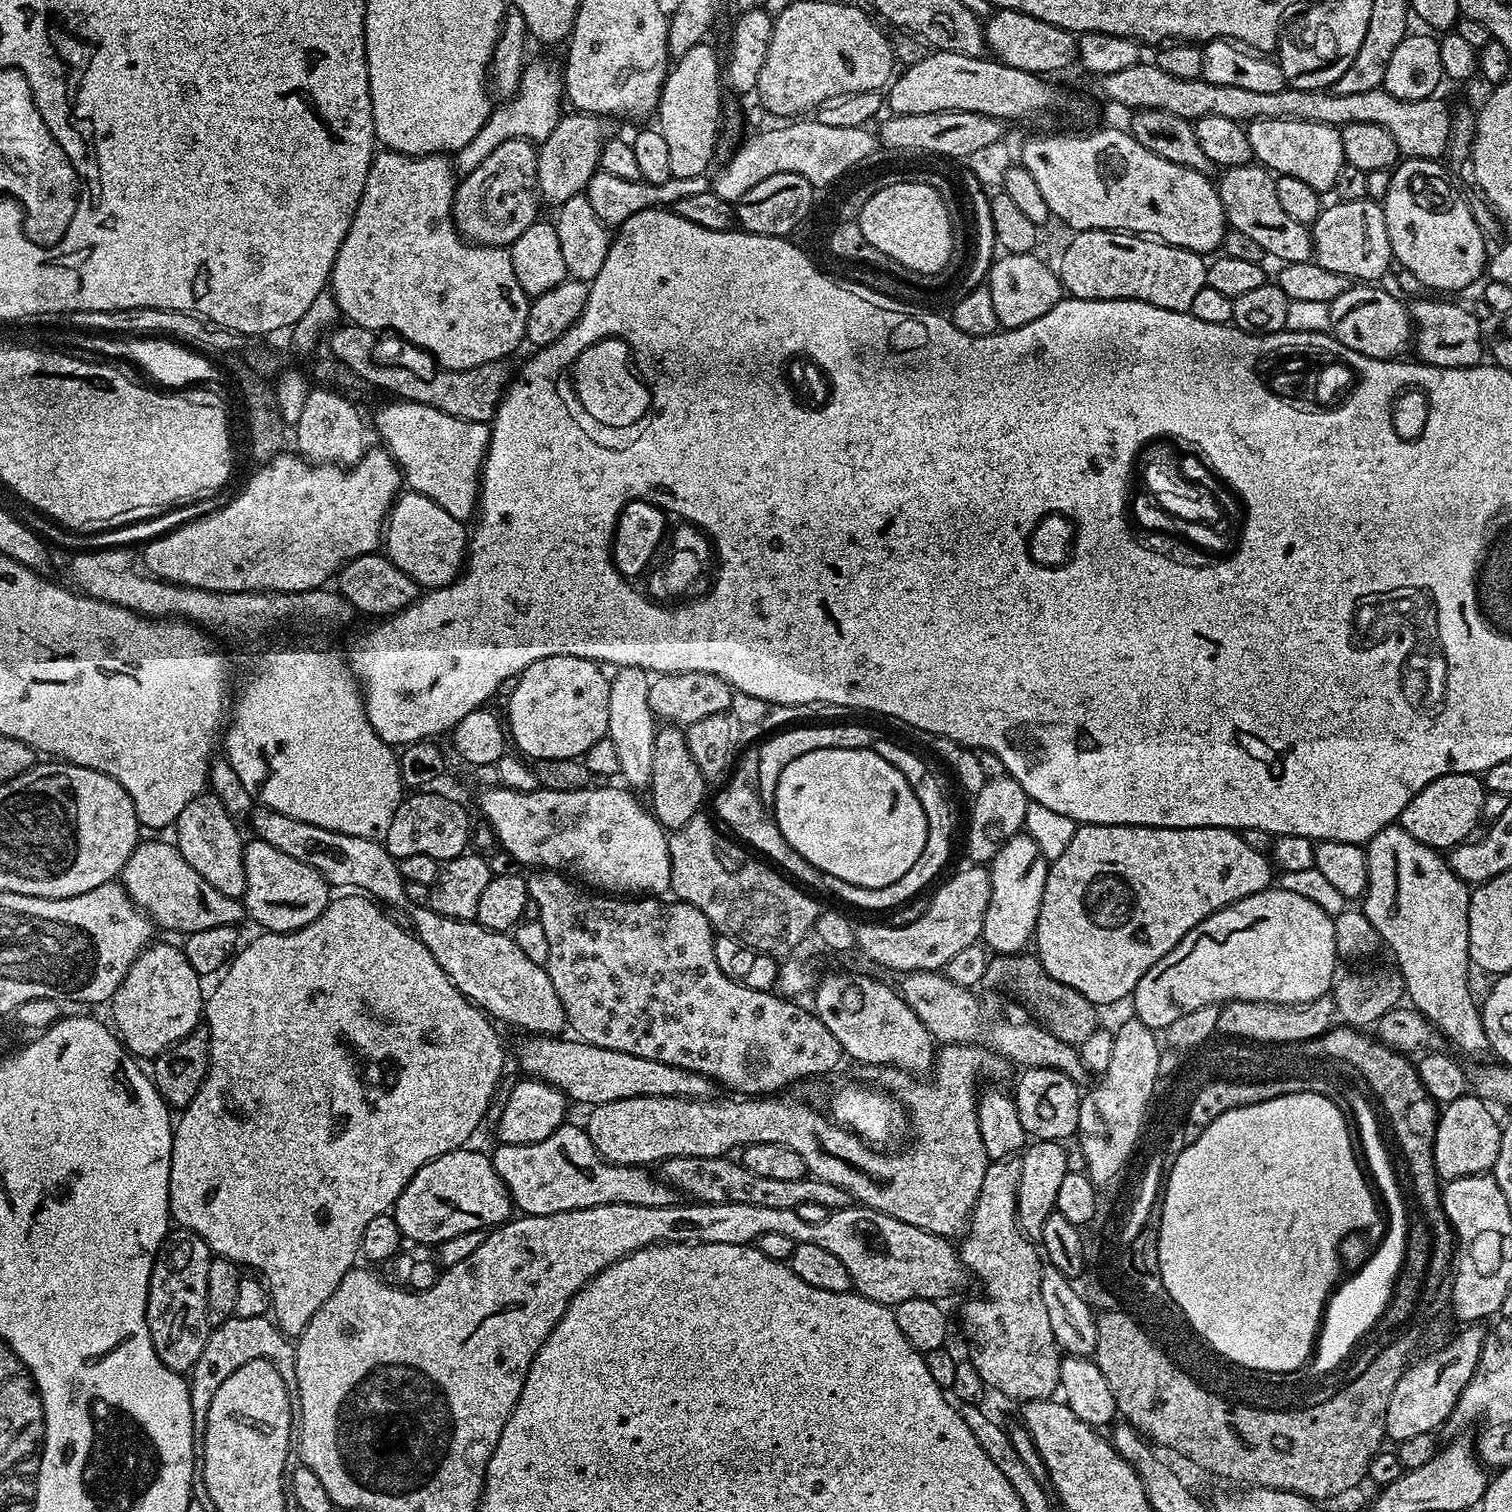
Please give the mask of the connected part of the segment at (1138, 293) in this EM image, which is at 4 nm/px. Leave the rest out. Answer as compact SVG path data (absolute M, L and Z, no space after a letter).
M1090 230L1077 232L1071 238L1073 240L1065 246L1060 256L1058 275L1063 291L1077 300L1137 300L1162 310L1186 312L1198 290L1206 286L1208 265L1199 252L1175 248L1172 244L1130 232Z

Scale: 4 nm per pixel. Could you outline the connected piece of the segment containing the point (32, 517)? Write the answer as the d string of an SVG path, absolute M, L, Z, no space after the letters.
M225 486L212 496L207 496L206 499L194 501L192 504L179 505L172 509L163 511L162 513L142 518L139 520L121 525L116 529L109 529L106 532L81 533L65 528L56 521L49 519L44 513L37 512L35 509L27 509L21 515L21 520L29 529L36 535L48 541L51 545L58 545L62 548L72 548L73 551L97 551L102 548L130 546L132 542L138 544L155 539L157 536L167 535L173 529L180 527L183 524L188 524L192 520L197 520L204 517L206 514L217 512L223 506L229 505L235 496L235 491L231 487Z

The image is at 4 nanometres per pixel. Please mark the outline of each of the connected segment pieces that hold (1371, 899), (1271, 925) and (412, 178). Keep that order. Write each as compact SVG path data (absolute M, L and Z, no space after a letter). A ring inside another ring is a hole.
M1399 823L1378 830L1378 834L1368 840L1364 852L1369 876L1362 895L1362 911L1380 935L1383 947L1396 955L1394 964L1404 979L1404 990L1411 1007L1423 1013L1439 1031L1441 1028L1454 1047L1461 1048L1468 1056L1482 1055L1489 1049L1484 1017L1468 985L1468 915L1472 897L1469 885L1454 874L1437 849L1418 842L1414 834L1406 834Z
M1269 886L1238 902L1212 912L1166 958L1154 962L1138 982L1130 1003L1136 1007L1135 1019L1153 1030L1163 1030L1182 1014L1211 1004L1223 1006L1229 1000L1270 1002L1271 1004L1309 1004L1319 996L1329 995L1337 975L1335 922L1329 912L1308 898L1279 886Z
M377 151L372 158L372 169L368 172L362 198L358 202L358 210L354 210L350 230L336 255L330 281L330 291L340 308L341 317L347 318L358 327L371 328L377 334L383 333L383 328L389 328L390 331L397 332L402 339L409 340L414 347L429 352L440 363L438 365L441 369L450 371L470 370L484 363L494 363L508 358L506 356L520 343L525 343L524 331L530 303L530 298L522 290L522 286L518 286L518 278L514 278L514 262L508 248L487 248L481 244L470 244L456 231L456 226L452 222L452 199L456 193L457 183L453 161L447 155L407 156L401 152Z

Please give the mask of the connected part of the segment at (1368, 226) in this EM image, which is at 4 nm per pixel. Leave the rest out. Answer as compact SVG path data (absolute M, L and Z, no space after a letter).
M1359 200L1358 202L1332 202L1332 205L1321 207L1320 217L1310 226L1312 234L1312 254L1315 263L1326 270L1334 270L1334 274L1346 274L1356 282L1376 282L1380 275L1393 263L1392 247L1386 230L1384 209L1375 200Z

